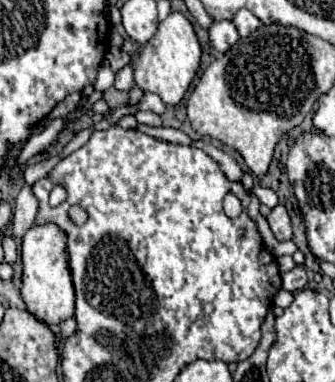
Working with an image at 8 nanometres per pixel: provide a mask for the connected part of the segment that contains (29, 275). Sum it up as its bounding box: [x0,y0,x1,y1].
[21,225,75,325]

